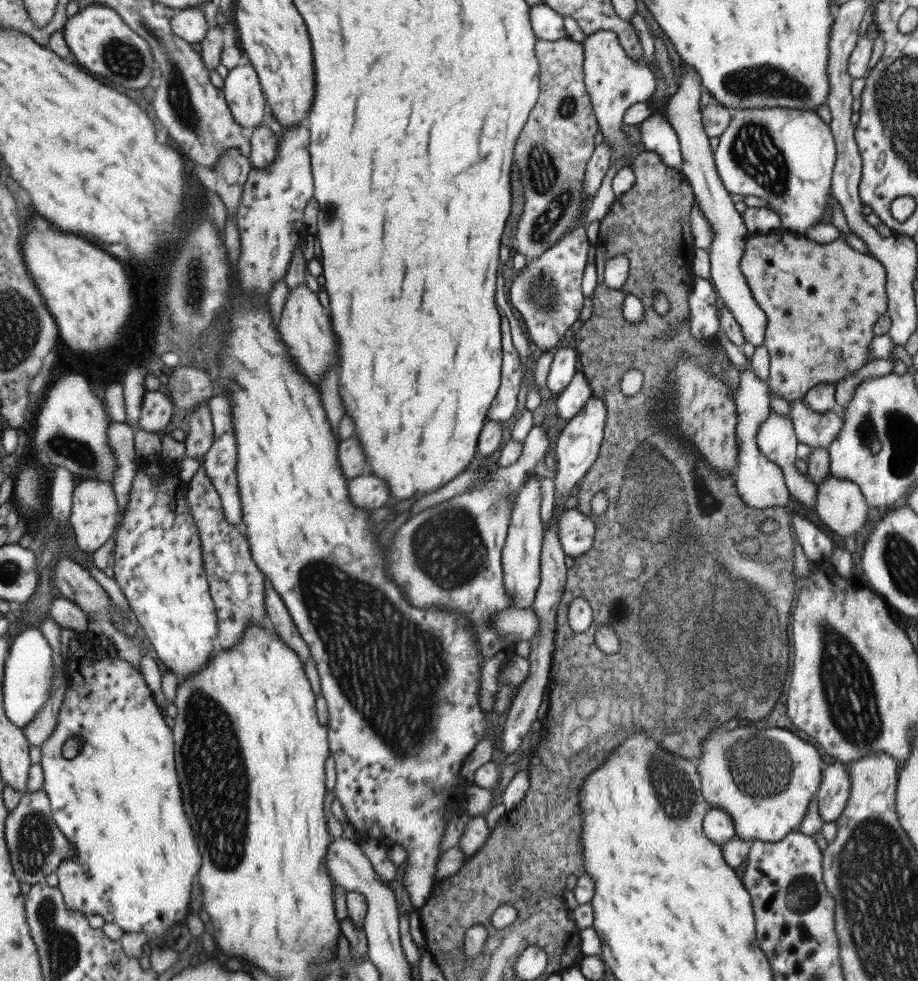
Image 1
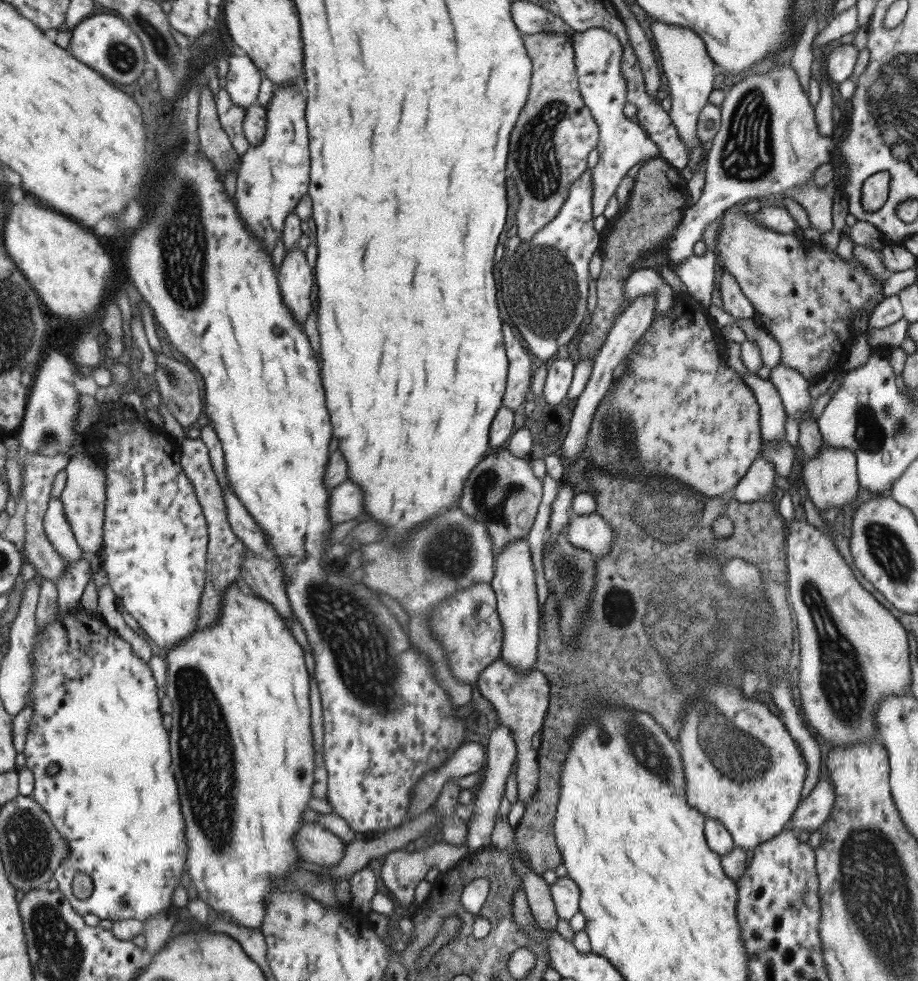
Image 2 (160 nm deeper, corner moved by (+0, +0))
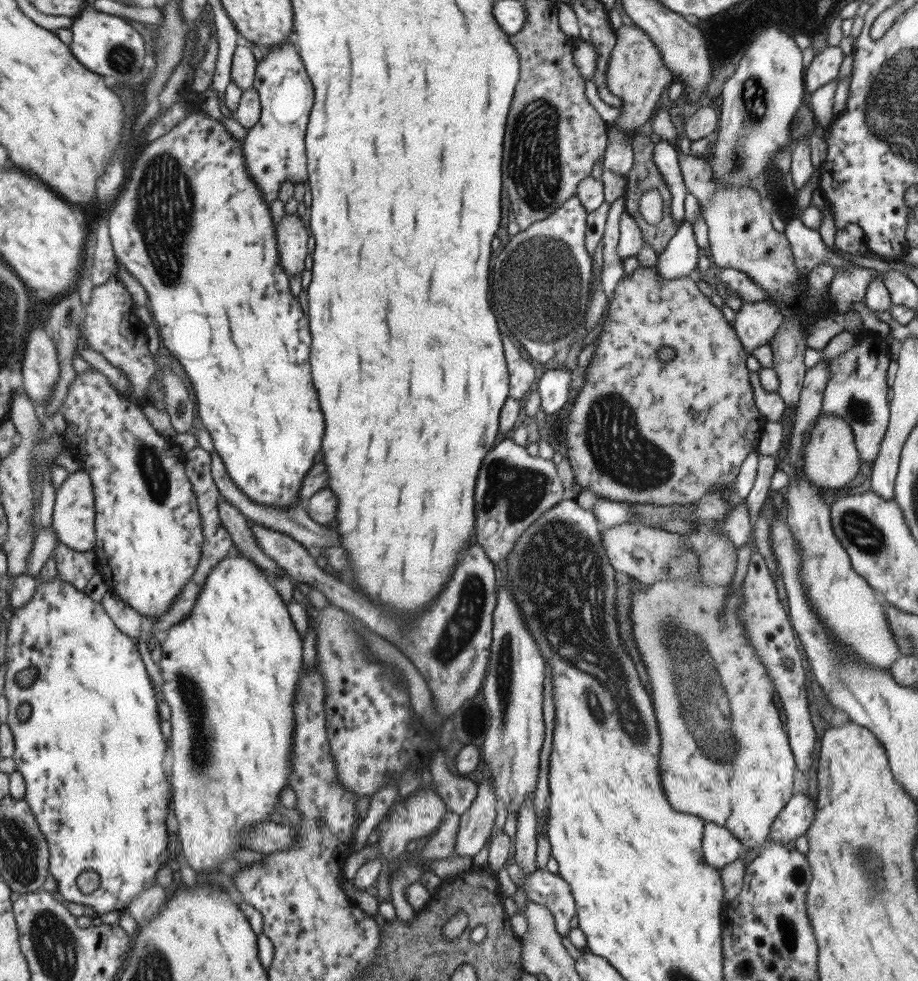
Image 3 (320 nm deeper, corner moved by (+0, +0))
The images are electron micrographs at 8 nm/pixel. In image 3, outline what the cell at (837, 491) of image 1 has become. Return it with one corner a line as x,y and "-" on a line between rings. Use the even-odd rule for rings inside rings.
820,413
803,448
804,473
810,485
820,490
844,490
859,470
859,455
854,443
853,433
845,420
835,415

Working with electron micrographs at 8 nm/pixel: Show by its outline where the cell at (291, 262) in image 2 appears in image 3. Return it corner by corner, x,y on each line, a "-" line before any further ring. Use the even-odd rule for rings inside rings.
284,214
274,226
276,244
279,254
279,266
285,276
299,275
304,270
307,254
307,232
301,218
295,214

